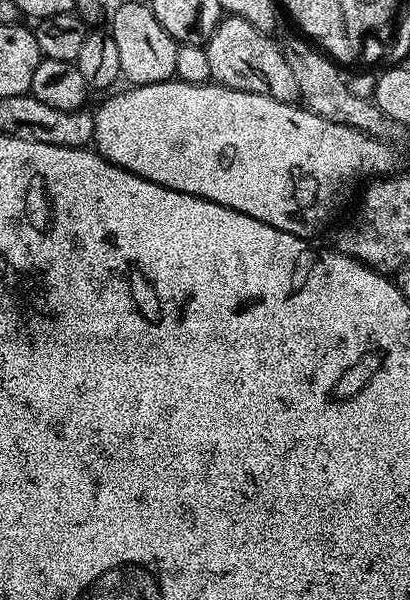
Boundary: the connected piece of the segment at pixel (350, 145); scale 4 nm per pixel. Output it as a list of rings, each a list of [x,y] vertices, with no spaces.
[[[178,78],[172,80],[160,80],[154,84],[139,84],[126,87],[126,92],[117,92],[109,96],[93,112],[93,138],[92,143],[96,151],[100,152],[105,159],[118,164],[129,172],[139,174],[156,184],[167,186],[171,190],[179,190],[183,194],[202,196],[211,202],[219,202],[228,208],[239,210],[259,222],[267,222],[284,232],[290,232],[302,238],[313,238],[313,235],[340,210],[345,204],[345,199],[353,192],[357,180],[368,181],[370,178],[384,177],[390,171],[393,164],[393,152],[388,143],[378,140],[376,136],[369,136],[360,132],[358,128],[328,120],[319,114],[312,112],[307,107],[297,102],[276,100],[265,92],[244,92],[238,88],[229,88],[225,84],[216,82],[193,83]]]

